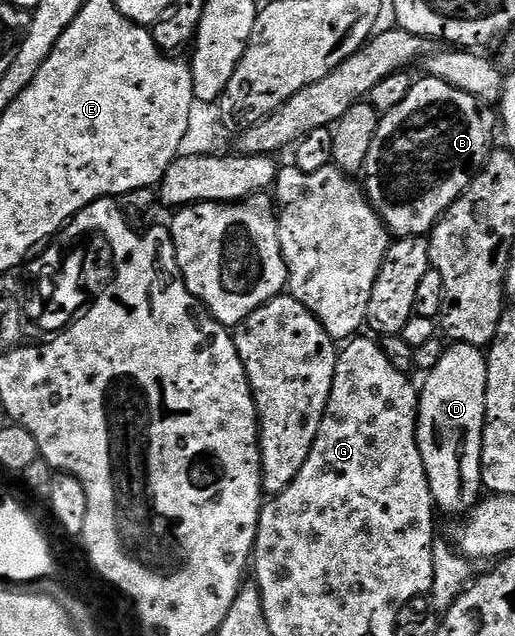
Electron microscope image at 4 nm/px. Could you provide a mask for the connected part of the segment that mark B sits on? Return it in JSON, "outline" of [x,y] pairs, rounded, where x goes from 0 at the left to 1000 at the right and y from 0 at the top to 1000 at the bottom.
{"outline":[[[821,118],[816,119],[816,123],[816,127],[812,123],[812,126],[800,132],[794,149],[786,149],[786,157],[775,167],[763,168],[763,175],[755,175],[738,182],[732,212],[724,212],[724,231],[717,231],[717,250],[709,256],[703,270],[705,280],[701,289],[713,305],[713,314],[718,316],[746,354],[751,355],[753,362],[757,362],[769,374],[829,373],[837,362],[845,358],[845,352],[860,343],[860,333],[907,299],[915,280],[936,266],[938,258],[944,256],[957,234],[957,226],[953,228],[953,184],[950,179],[938,178],[940,167],[926,154],[847,121]]]}

